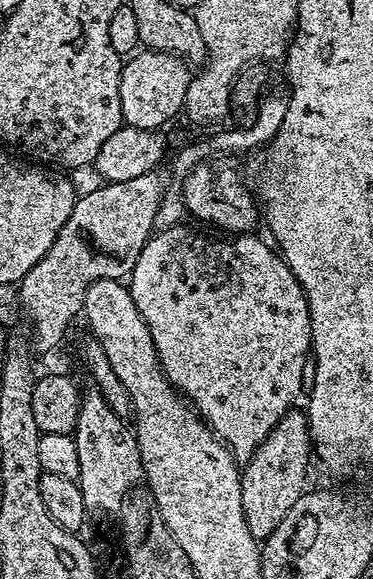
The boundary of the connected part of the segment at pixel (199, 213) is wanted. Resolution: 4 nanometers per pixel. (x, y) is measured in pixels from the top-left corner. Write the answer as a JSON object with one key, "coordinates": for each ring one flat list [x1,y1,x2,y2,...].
{"coordinates":[[209,160,199,163,194,169,185,175,186,183,180,186,183,202,186,205,186,214,191,218,199,218,202,222,211,222,214,226,226,230,231,235,244,234,255,229,254,225,260,222,260,206,252,193,251,187,242,183,242,178,238,175,238,170,234,166,229,166,226,160]]}

